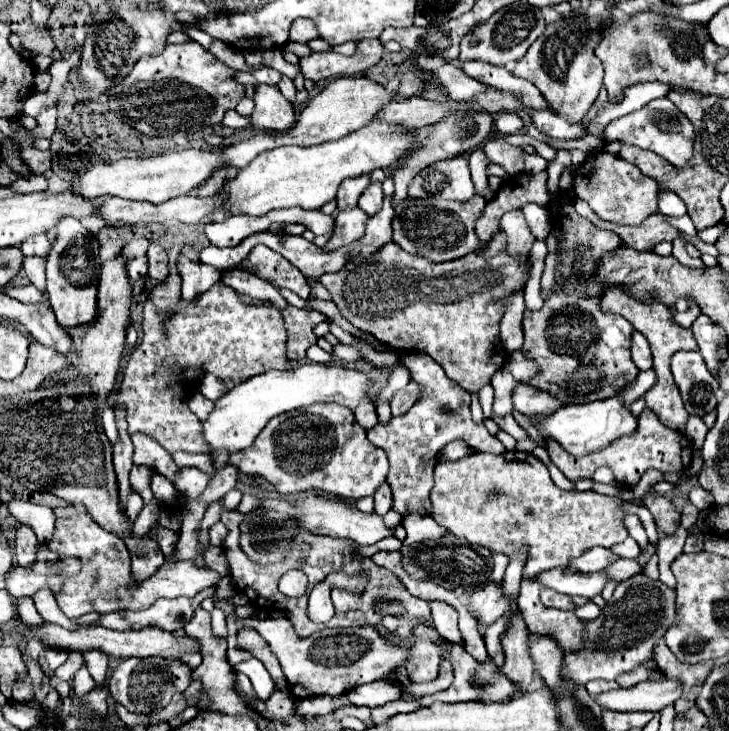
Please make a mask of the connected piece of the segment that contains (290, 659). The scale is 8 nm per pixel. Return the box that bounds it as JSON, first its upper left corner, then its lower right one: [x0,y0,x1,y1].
[214,598,408,698]

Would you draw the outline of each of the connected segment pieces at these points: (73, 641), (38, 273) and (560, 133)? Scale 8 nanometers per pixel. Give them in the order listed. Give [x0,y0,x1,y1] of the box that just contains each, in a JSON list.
[[30,624,198,658],[23,256,46,291],[530,110,582,138]]

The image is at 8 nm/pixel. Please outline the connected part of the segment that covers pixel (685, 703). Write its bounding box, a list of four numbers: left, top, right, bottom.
[656,640,712,714]

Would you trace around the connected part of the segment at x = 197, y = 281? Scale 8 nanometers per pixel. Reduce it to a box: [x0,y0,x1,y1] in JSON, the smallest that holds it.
[176,254,222,300]

